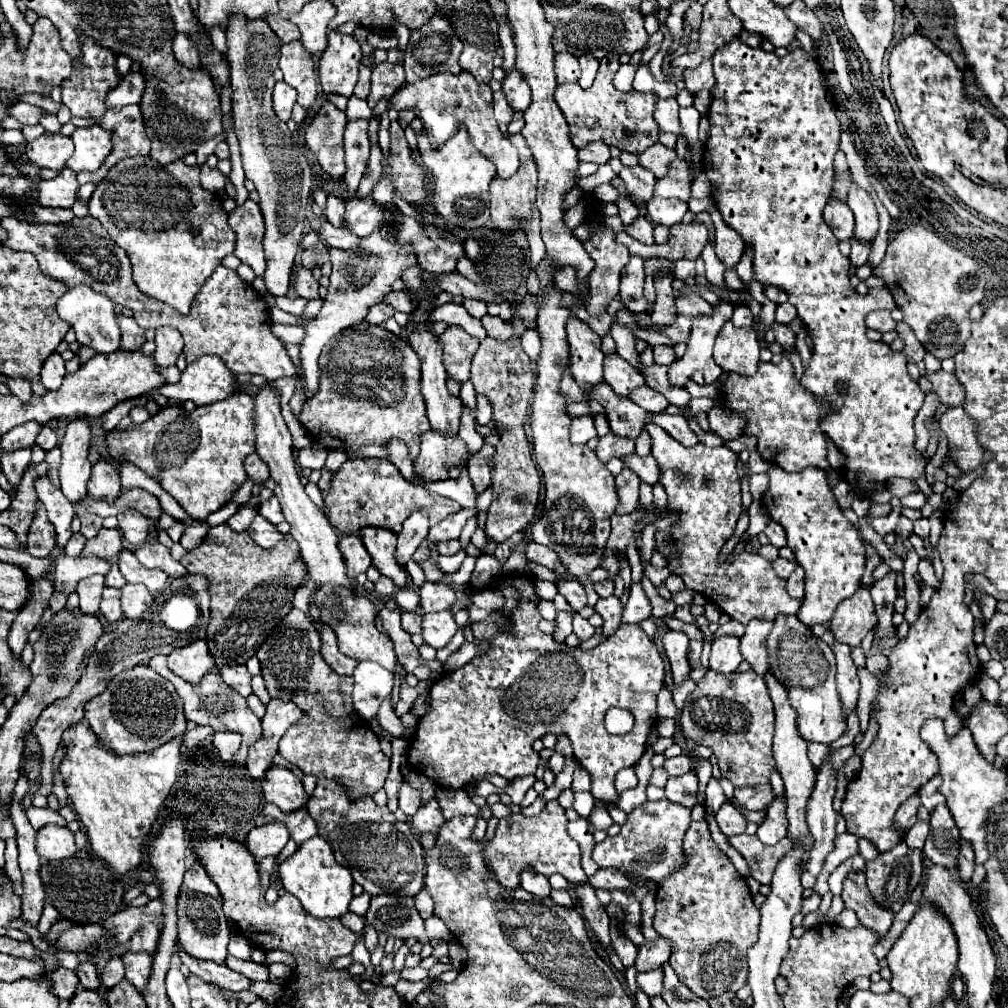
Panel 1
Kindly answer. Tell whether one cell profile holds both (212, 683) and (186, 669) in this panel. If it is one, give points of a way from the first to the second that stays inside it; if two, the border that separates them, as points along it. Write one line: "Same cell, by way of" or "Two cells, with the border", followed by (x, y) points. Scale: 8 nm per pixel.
Two cells, with the border (168, 661), (169, 669), (175, 675), (194, 684), (200, 683), (200, 680), (216, 664)

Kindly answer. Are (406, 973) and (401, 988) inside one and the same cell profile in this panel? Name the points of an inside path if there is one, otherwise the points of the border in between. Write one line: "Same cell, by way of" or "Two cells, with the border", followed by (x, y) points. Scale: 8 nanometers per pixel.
Two cells, with the border (401, 979), (417, 982), (429, 976)

